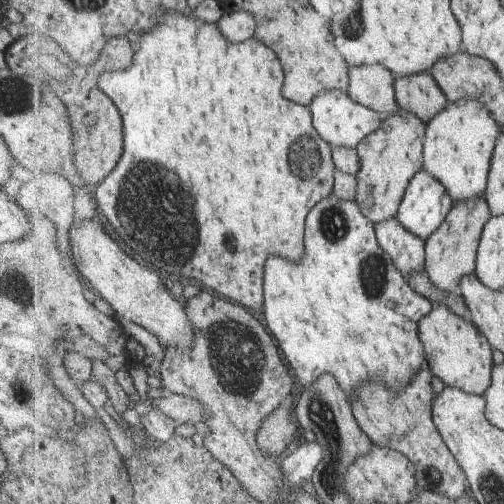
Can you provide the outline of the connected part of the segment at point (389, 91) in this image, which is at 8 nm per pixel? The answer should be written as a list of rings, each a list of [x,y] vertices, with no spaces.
[[[382,64],[350,65],[350,87],[347,92],[351,98],[379,111],[385,117],[400,109],[395,81],[390,68]]]

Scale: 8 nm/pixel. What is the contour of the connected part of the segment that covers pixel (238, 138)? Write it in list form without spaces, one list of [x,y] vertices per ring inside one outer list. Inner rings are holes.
[[[169,9],[150,31],[145,31],[139,34],[138,41],[133,45],[132,63],[126,69],[123,69],[122,71],[103,71],[97,78],[98,87],[102,89],[107,96],[111,97],[111,100],[117,105],[117,108],[121,113],[124,122],[125,150],[125,152],[122,152],[123,156],[121,156],[121,160],[118,160],[117,164],[114,166],[113,172],[111,172],[109,176],[106,176],[96,188],[96,193],[93,199],[97,202],[97,211],[107,216],[108,222],[111,223],[111,226],[113,226],[117,232],[119,232],[119,236],[123,238],[123,241],[127,242],[129,248],[131,248],[135,254],[138,254],[143,258],[147,264],[152,264],[157,269],[161,268],[161,270],[165,270],[165,272],[169,272],[169,274],[175,274],[175,276],[179,276],[179,278],[191,276],[191,278],[195,279],[198,284],[207,286],[219,294],[223,294],[223,296],[235,300],[239,305],[243,305],[252,312],[263,311],[266,301],[264,295],[264,275],[266,274],[265,268],[267,259],[271,255],[279,255],[287,257],[289,260],[294,260],[295,263],[302,263],[305,250],[304,238],[306,237],[306,218],[310,215],[313,207],[315,207],[319,201],[322,201],[326,196],[329,196],[333,192],[335,184],[337,165],[334,161],[333,146],[331,146],[315,128],[314,118],[310,107],[287,100],[287,97],[283,94],[285,82],[286,73],[284,72],[280,58],[277,56],[277,53],[272,48],[269,48],[269,46],[263,41],[257,40],[253,37],[242,43],[234,43],[224,35],[218,22],[204,22],[201,19],[197,19],[192,14],[187,16],[175,9]],[[171,186],[173,187],[173,190],[179,188],[179,192],[183,192],[183,198],[179,198],[179,200],[171,200]]]

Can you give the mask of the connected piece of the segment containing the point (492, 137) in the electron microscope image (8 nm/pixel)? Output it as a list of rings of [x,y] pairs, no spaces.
[[[473,97],[448,103],[443,111],[428,122],[424,168],[448,188],[455,204],[486,192],[492,156],[502,128],[492,112]]]

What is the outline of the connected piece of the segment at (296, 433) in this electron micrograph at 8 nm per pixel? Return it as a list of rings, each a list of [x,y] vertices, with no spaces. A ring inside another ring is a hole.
[[[275,409],[258,432],[258,443],[268,458],[281,458],[281,452],[289,446],[289,442],[300,439],[300,427],[289,419],[289,415],[290,410]]]

